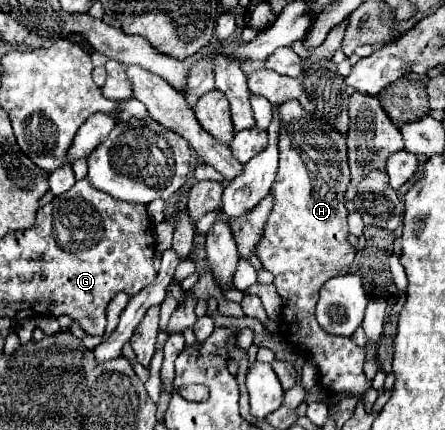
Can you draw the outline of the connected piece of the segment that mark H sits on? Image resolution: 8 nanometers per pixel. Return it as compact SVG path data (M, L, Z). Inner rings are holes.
M287 101L279 109L279 171L271 191L273 211L257 247L257 255L263 267L273 273L273 285L283 301L279 333L315 361L319 387L327 393L363 399L369 389L363 373L365 349L357 347L349 337L329 335L315 319L319 289L331 277L349 273L355 257L355 249L347 241L345 191L351 183L351 173L345 137L335 127L317 121L297 101Z

